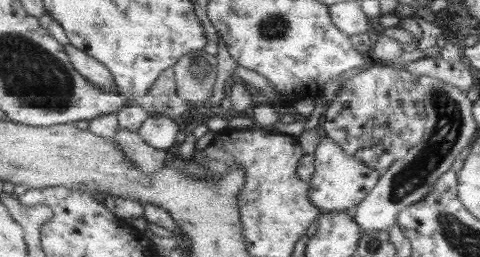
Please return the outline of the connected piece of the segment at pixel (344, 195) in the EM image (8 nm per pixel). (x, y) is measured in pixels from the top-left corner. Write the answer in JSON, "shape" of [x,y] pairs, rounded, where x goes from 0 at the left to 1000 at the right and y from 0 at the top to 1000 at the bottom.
{"shape":[[[683,529],[671,541],[654,599],[658,665],[646,708],[646,778],[652,778],[654,798],[669,809],[671,825],[731,821],[773,755],[773,739],[790,708],[794,673],[788,658],[773,654],[744,607],[719,591],[710,560]]]}

